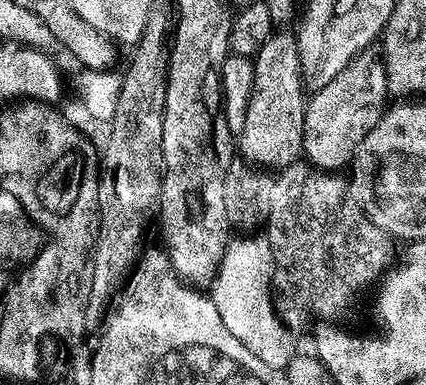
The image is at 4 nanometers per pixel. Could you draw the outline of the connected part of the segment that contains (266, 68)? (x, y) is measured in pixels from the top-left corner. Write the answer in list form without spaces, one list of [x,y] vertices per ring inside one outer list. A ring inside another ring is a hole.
[[[286,29],[271,33],[253,60],[254,80],[248,109],[244,113],[244,125],[237,136],[238,147],[245,162],[259,169],[281,169],[295,162],[302,151],[302,125],[307,100],[304,98],[297,38],[291,32],[289,35]]]

